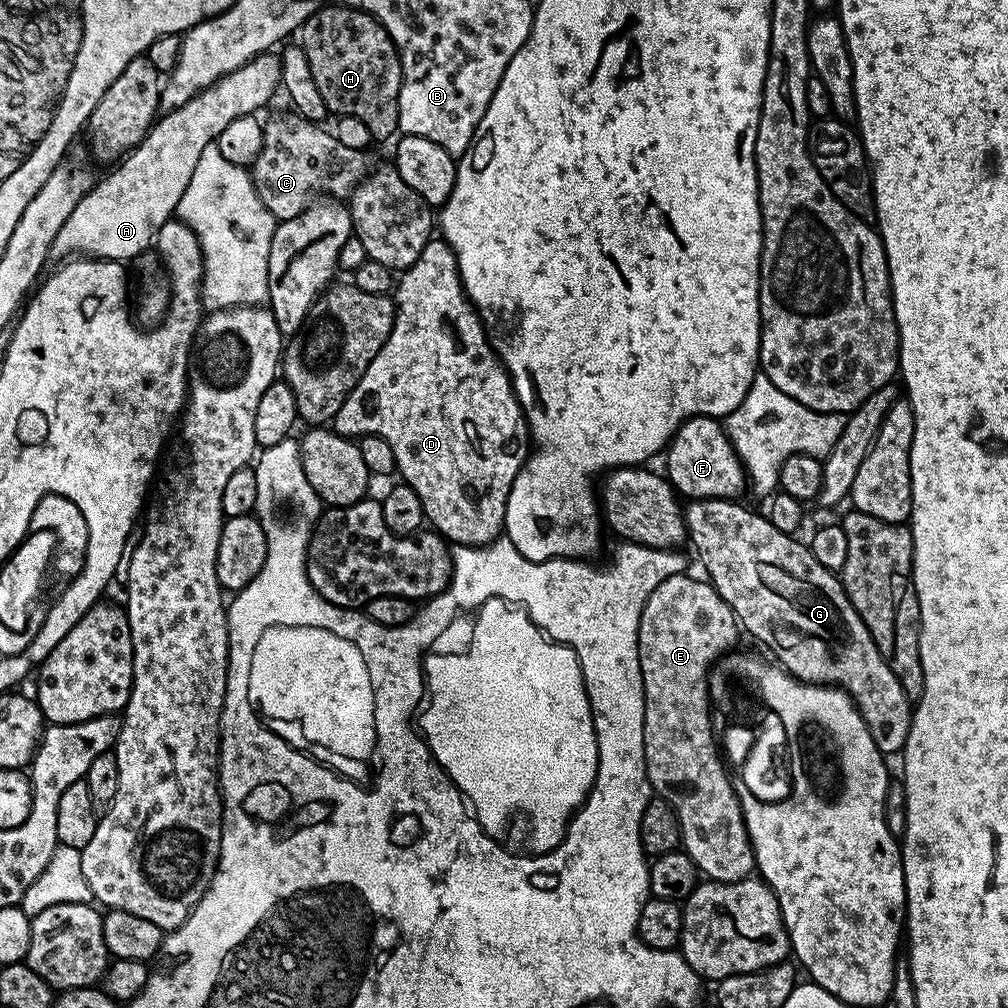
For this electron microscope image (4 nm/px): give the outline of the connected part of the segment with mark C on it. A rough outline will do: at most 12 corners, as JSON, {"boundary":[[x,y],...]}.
{"boundary":[[300,116],[265,123],[250,165],[266,210],[289,220],[348,198],[370,171]]}

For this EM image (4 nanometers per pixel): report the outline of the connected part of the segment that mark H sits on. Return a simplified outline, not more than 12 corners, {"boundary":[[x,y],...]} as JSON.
{"boundary":[[322,6],[298,47],[329,113],[400,132],[400,55],[371,12]]}

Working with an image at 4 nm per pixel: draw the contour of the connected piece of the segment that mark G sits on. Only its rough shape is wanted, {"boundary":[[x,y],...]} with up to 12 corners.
{"boundary":[[736,500],[687,539],[741,629],[885,754],[913,701],[839,575]]}

